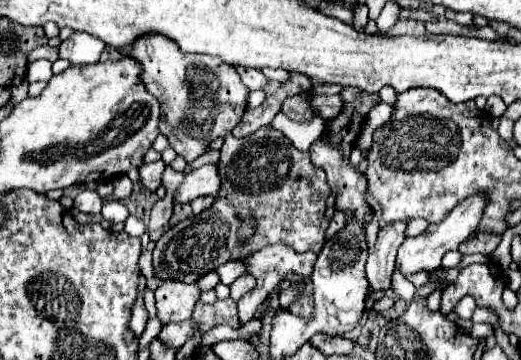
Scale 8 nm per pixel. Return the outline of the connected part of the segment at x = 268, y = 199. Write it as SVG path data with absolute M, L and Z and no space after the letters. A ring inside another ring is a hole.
M260 128L246 138L228 134L220 150L218 174L222 186L214 206L200 212L196 218L178 222L156 242L152 266L160 280L176 278L178 282L196 282L220 264L246 258L276 242L286 242L296 252L322 250L330 224L324 216L324 200L330 194L326 174L312 166L308 152L300 152L288 144L288 138L282 132ZM246 214L256 214L258 226L252 240L240 246L236 242L236 230Z

